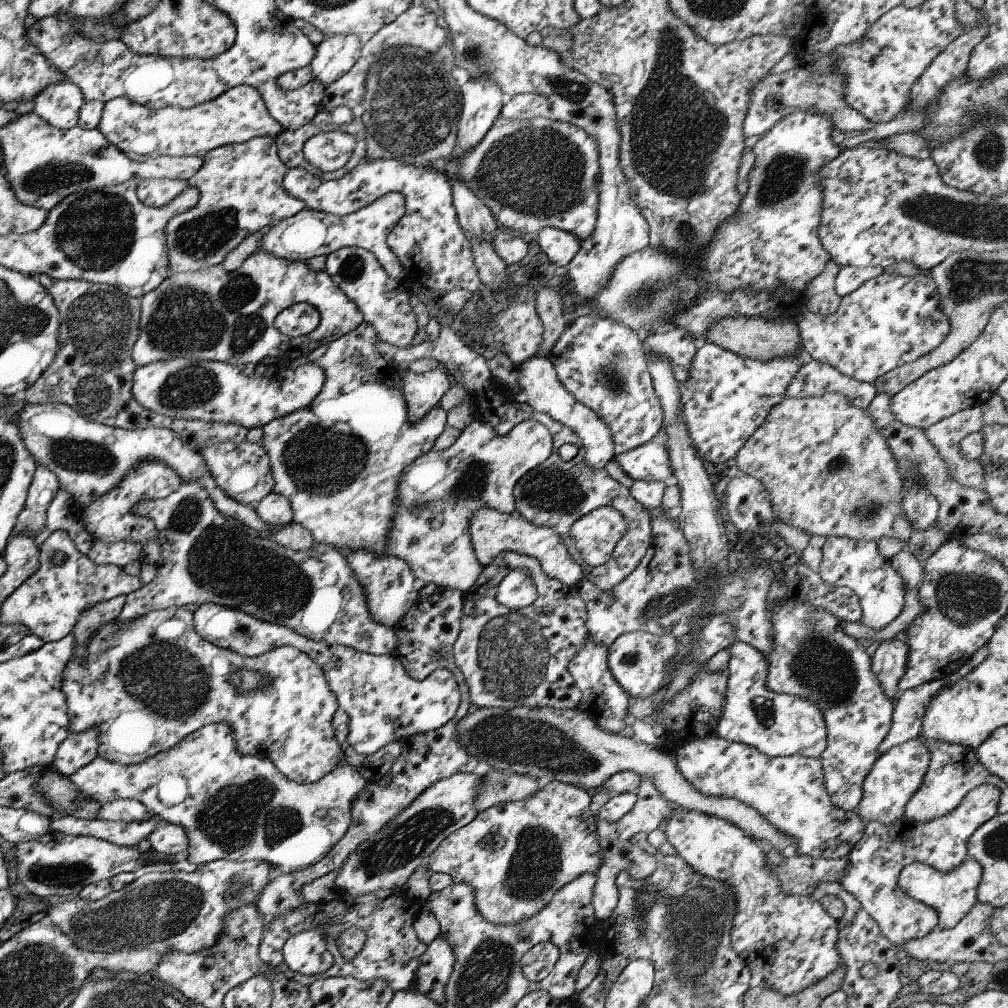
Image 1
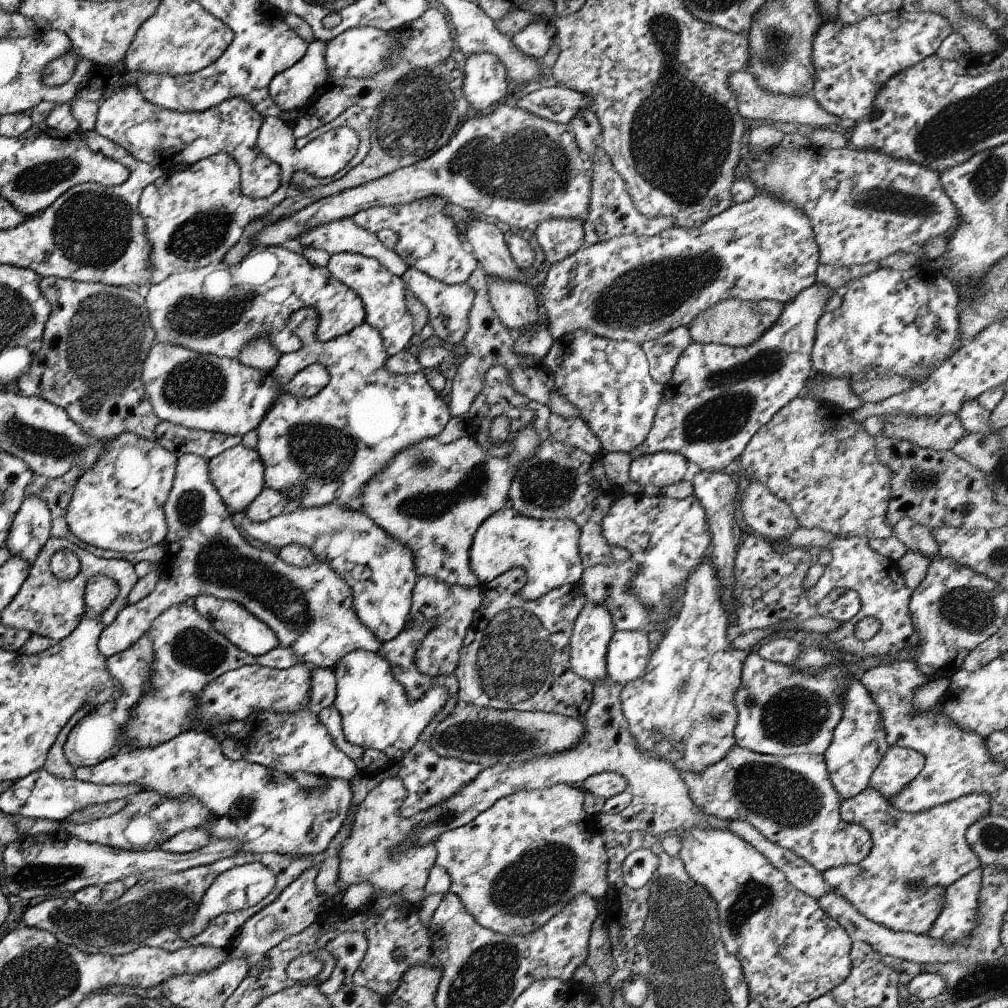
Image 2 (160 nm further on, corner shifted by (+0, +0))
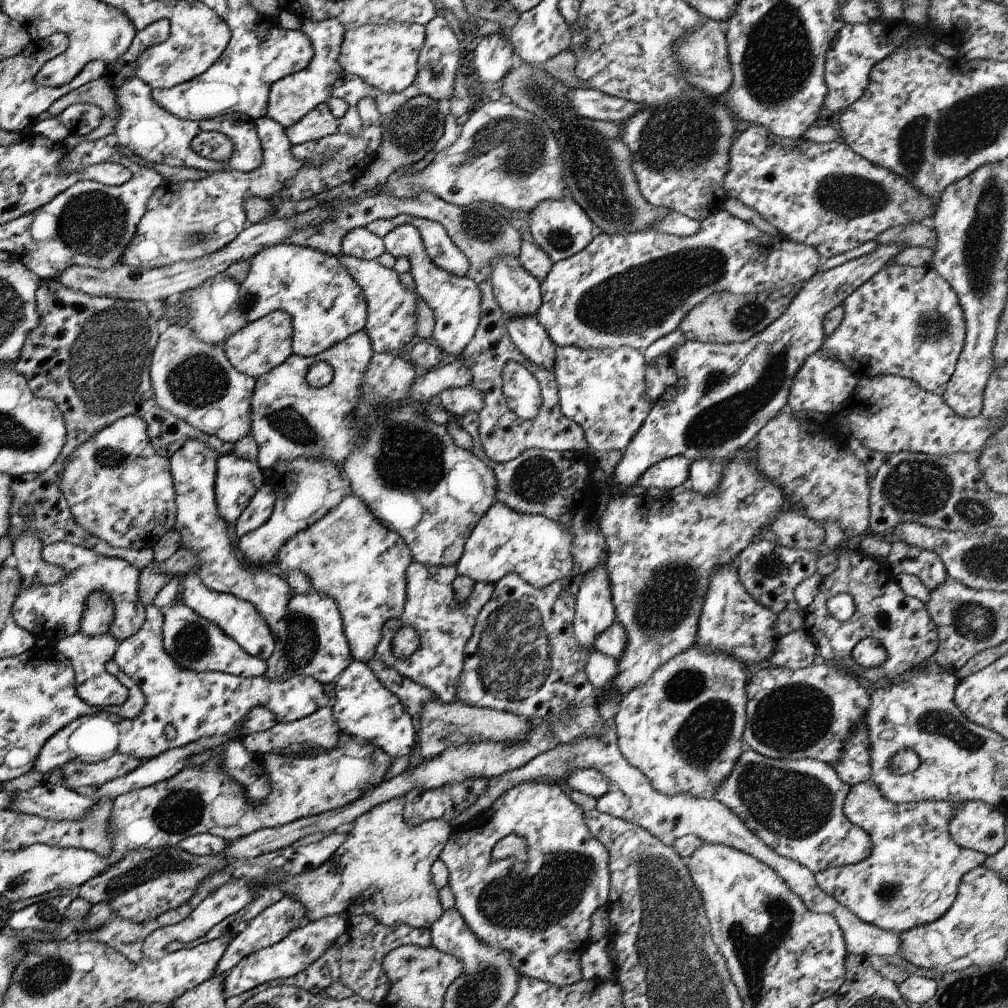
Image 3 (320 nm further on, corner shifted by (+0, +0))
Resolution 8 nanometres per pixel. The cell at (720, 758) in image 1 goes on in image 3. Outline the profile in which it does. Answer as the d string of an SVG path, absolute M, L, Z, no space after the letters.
M744 748L733 770L717 786L711 799L729 808L751 833L760 838L775 854L794 860L813 874L833 865L850 865L867 858L872 844L869 835L843 815L842 807L849 787L840 782L829 764L803 758L802 760L771 759Z

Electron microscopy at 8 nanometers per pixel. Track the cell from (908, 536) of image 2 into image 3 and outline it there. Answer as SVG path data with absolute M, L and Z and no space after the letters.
M895 538L890 541L890 552L885 565L895 578L899 574L915 576L927 591L937 588L947 578L943 564L935 552L930 549L919 550Z

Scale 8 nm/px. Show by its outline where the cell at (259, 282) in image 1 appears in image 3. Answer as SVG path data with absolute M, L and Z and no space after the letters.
M275 244L268 248L259 250L247 263L248 270L245 278L241 281L229 278L227 274L213 274L211 278L205 278L186 292L173 296L174 301L165 299L165 304L173 304L173 310L185 308L189 314L183 320L173 320L173 325L181 325L193 332L193 338L210 344L211 346L221 345L229 334L235 334L237 330L245 328L247 324L270 314L275 310L281 310L289 314L291 320L291 352L293 355L309 357L320 354L329 346L337 344L341 340L351 336L353 332L364 330L366 320L366 304L359 286L349 278L345 272L345 266L339 266L339 254L329 255L311 248L297 247L288 244Z

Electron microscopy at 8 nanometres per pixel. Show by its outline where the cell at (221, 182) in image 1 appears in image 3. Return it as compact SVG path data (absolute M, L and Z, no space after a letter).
M271 118L253 120L260 141L263 162L257 170L239 172L217 170L205 178L187 182L164 179L145 200L146 211L139 220L133 238L121 252L119 265L140 265L141 268L169 266L180 261L197 261L229 244L247 226L243 202L245 198L265 200L278 196L279 190L303 168L303 160L293 158L292 145L285 136L285 127Z

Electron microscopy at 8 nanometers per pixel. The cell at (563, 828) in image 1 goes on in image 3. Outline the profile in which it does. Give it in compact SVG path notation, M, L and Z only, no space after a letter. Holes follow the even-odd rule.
M543 780L523 782L503 792L487 810L452 829L438 860L448 871L447 884L454 897L454 909L479 942L509 952L511 966L525 977L554 986L568 986L582 980L579 956L588 944L591 914L608 901L608 854L589 834L581 808L571 802L562 784ZM509 834L525 839L528 858L525 864L516 864L514 856L503 860L491 858L493 845Z

